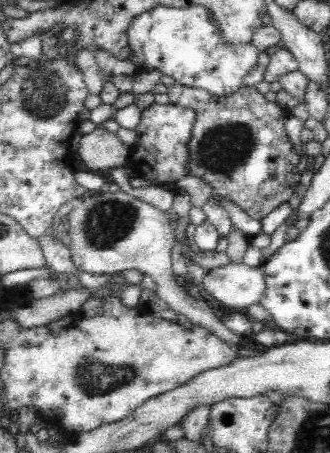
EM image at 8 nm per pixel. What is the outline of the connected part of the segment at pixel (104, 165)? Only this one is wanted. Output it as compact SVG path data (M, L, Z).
M99 126L94 132L82 135L75 153L93 172L124 166L129 151L116 133L108 132L103 126Z

